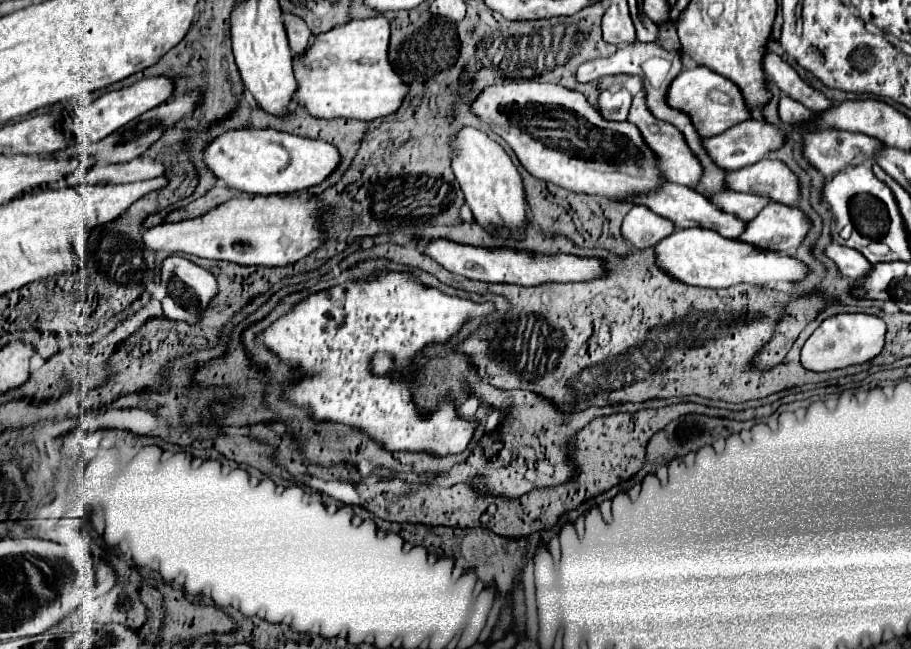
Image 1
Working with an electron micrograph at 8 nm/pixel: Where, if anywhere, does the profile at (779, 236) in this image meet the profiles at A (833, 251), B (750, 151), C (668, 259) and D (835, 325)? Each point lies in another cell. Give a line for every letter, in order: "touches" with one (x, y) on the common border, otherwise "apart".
A: apart
B: apart
C: touches (762, 248)
D: apart

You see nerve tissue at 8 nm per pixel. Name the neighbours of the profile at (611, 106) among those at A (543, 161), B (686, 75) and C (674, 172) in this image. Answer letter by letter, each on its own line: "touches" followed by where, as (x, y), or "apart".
A: touches (606, 119)
B: apart
C: touches (629, 109)

